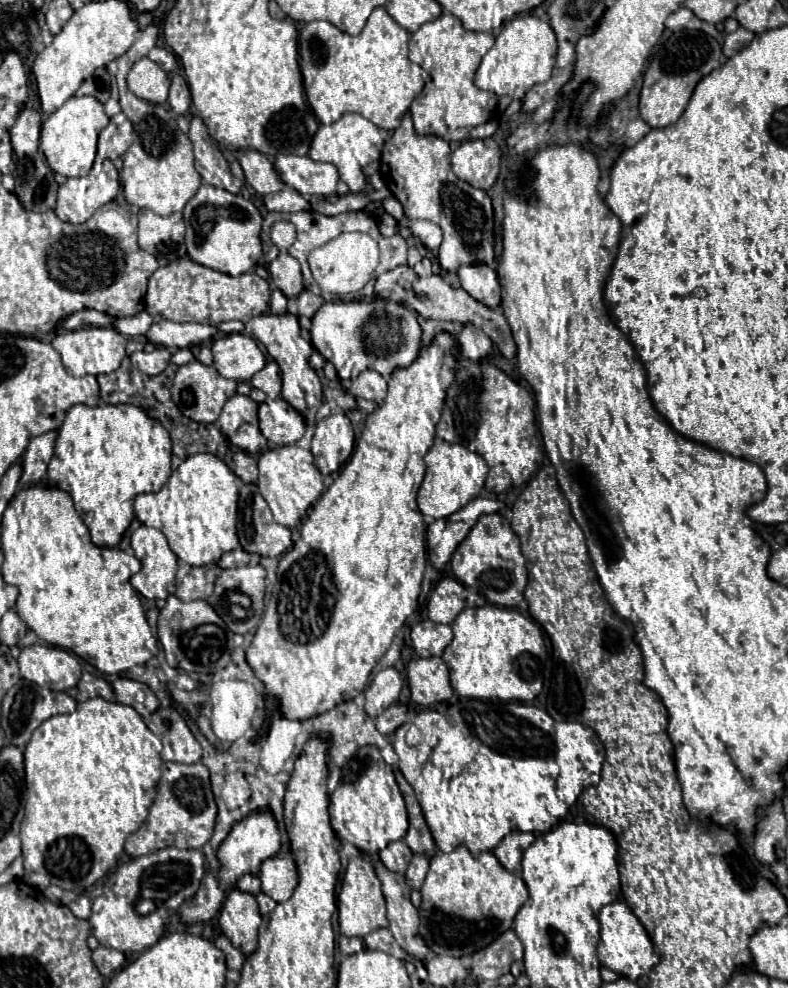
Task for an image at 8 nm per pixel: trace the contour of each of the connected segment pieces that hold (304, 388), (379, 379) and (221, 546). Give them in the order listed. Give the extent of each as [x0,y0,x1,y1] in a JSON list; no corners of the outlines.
[[245,313,323,427],[349,371,387,405],[135,453,239,567]]

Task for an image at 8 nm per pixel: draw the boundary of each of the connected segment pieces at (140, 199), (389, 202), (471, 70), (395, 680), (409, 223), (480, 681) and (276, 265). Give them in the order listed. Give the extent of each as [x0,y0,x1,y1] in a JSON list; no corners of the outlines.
[[117,23,201,215],[382,195,404,221],[409,13,499,143],[365,667,403,717],[399,217,441,251],[443,604,545,701],[269,253,305,299]]

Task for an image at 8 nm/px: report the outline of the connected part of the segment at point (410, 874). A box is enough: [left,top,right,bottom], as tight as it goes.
[405,853,429,889]

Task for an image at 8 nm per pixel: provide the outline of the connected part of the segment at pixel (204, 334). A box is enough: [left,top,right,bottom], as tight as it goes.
[147,319,217,349]

